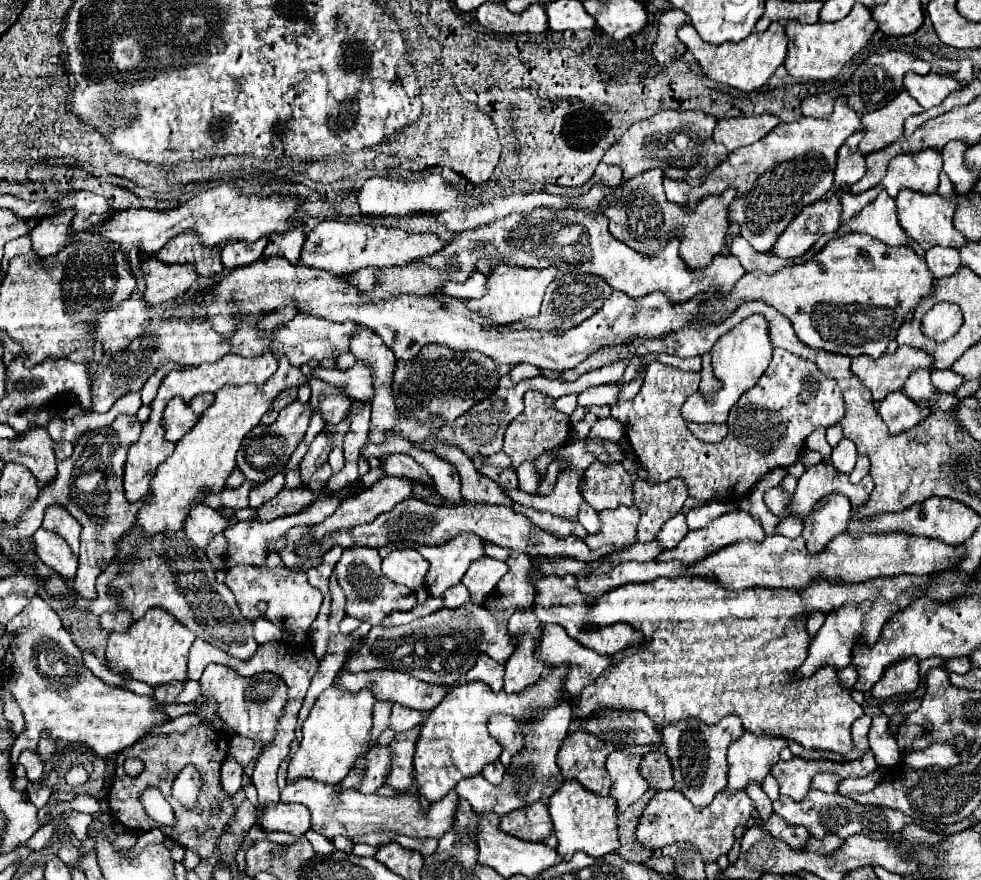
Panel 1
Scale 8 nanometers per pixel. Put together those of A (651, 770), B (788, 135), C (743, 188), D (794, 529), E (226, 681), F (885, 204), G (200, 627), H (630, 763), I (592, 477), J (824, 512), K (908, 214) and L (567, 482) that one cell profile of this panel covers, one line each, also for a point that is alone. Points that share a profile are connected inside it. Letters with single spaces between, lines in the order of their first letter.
A
B C
D
E
F
G
H
I
J
K
L

